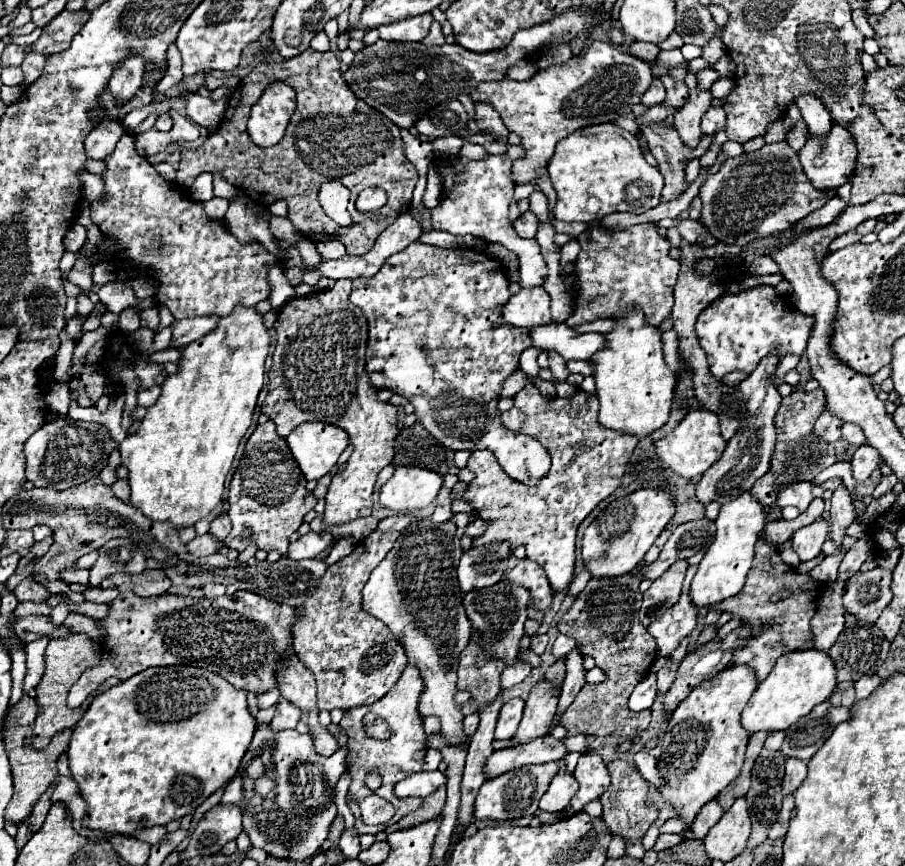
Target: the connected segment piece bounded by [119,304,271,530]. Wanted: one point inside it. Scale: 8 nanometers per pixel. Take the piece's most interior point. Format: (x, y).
(178, 459)

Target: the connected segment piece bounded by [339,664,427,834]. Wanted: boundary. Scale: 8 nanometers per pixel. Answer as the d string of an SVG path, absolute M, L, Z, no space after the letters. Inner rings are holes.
M407 664L399 682L381 698L377 700L373 706L359 706L359 708L351 708L351 710L345 710L345 716L341 720L341 728L347 732L349 736L349 742L347 742L347 748L349 748L349 754L347 754L347 772L351 774L353 782L349 786L349 808L355 816L355 828L359 830L359 834L377 834L379 830L385 830L387 824L379 824L379 826L367 826L363 820L361 820L361 812L359 812L359 804L357 804L357 798L365 798L371 794L371 790L365 786L365 776L367 772L371 770L377 770L381 776L383 776L383 786L379 790L375 790L373 794L385 798L387 802L391 802L395 806L395 816L389 820L389 824L395 824L399 822L403 816L407 816L409 812L417 810L421 806L421 798L397 798L393 794L393 786L415 774L415 772L421 772L423 770L423 758L425 758L425 752L427 752L427 736L423 732L423 718L417 710L417 704L419 704L419 694L423 692L423 678L419 678L419 670L415 670L415 666ZM367 712L375 712L377 716L381 716L387 724L389 724L389 730L391 730L391 738L387 740L373 740L367 736L367 732L363 730L363 716Z

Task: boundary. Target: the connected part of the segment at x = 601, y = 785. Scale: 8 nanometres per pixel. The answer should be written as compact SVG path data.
M595 752L583 754L583 758L579 760L577 770L575 770L573 776L579 782L579 790L573 796L569 806L577 812L581 812L583 806L589 804L591 800L599 798L609 786L609 774L607 774L605 762Z

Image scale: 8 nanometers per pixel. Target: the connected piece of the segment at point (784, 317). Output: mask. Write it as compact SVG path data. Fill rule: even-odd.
M755 286L741 294L723 294L711 306L707 306L697 318L697 338L707 354L711 374L721 380L727 372L743 370L751 374L759 360L771 350L779 350L781 356L805 352L813 318L797 310L777 310L777 292L773 286Z

